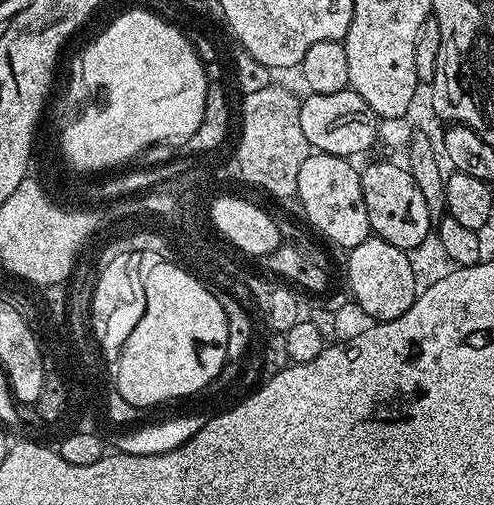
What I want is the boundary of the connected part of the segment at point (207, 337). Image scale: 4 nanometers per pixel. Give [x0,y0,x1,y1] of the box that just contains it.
[116,263,228,407]

